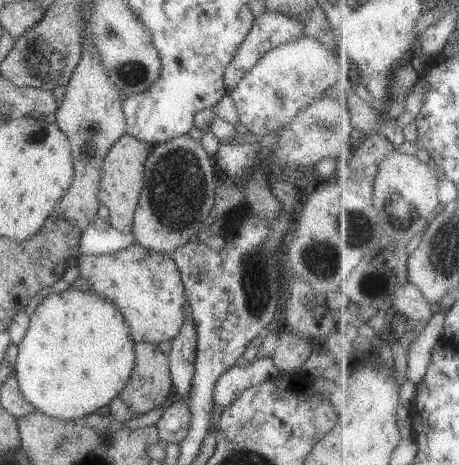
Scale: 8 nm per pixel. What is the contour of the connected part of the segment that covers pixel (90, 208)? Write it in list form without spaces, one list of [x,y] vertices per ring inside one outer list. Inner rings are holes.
[[[81,30],[80,61],[75,65],[65,94],[55,111],[55,123],[66,134],[71,149],[74,179],[66,193],[56,204],[56,211],[82,233],[96,219],[96,210],[101,203],[97,198],[101,165],[110,146],[125,133],[125,119],[121,110],[122,97],[106,77],[93,46],[83,41]]]

